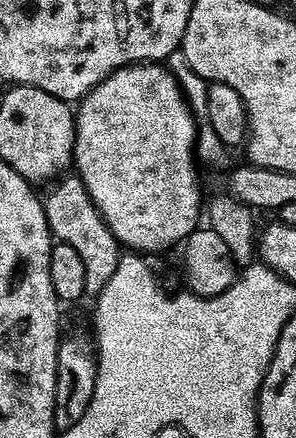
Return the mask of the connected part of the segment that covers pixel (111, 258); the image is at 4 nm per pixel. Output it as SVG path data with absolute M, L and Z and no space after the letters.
M76 174L64 176L56 182L59 183L44 198L46 221L49 222L51 235L57 241L72 246L84 262L85 293L96 296L102 292L108 278L115 273L122 250L118 240L108 230L107 224L103 222L94 200L82 180Z

